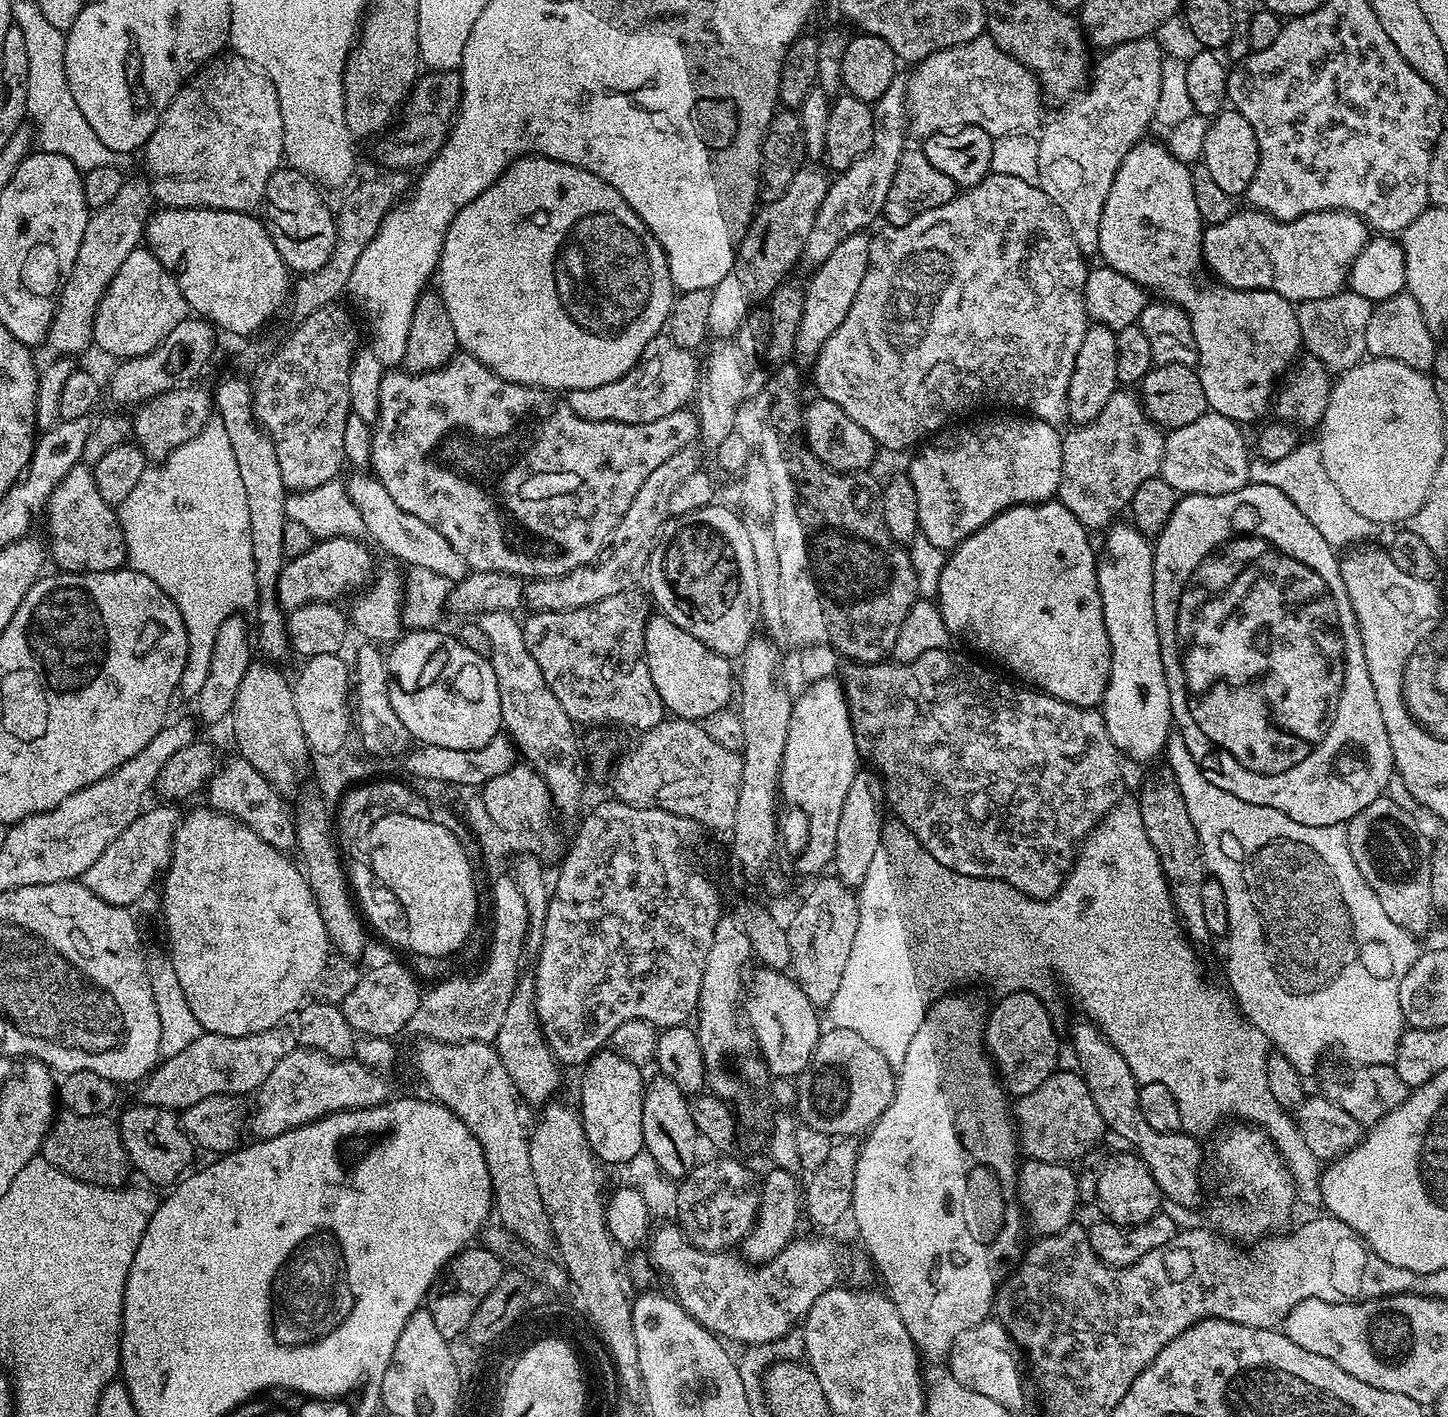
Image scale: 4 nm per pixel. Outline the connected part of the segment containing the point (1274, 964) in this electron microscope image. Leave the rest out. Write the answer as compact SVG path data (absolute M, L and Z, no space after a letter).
M1179 734L1169 735L1167 756L1173 772L1169 773L1186 802L1207 871L1225 890L1229 910L1227 987L1244 1019L1262 1030L1269 1045L1301 1074L1314 1071L1327 1048L1340 1048L1352 1066L1392 1064L1400 1035L1406 1030L1398 990L1422 948L1416 945L1417 937L1402 930L1382 910L1378 894L1362 878L1362 870L1350 854L1347 827L1302 826L1270 806L1242 802L1242 798L1218 790L1205 779Z

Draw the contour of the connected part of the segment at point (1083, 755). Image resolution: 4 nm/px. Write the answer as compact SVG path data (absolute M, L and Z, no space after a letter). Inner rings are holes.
M935 648L907 662L881 662L856 664L852 680L845 679L843 686L848 697L848 713L854 730L856 751L869 760L871 767L879 772L886 785L886 800L897 812L899 823L905 824L922 842L922 846L942 866L967 876L981 876L987 880L1001 880L1014 890L1035 900L1049 900L1068 879L1078 846L1096 829L1104 815L1125 795L1124 776L1120 773L1121 753L1112 744L1106 730L1103 711L1096 708L1079 708L1049 696L1046 692L1028 686L1017 686L1011 679L999 680L980 664L948 648Z

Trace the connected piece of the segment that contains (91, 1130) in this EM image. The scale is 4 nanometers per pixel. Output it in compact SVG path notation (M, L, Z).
M69 1111L57 1115L44 1137L42 1155L67 1176L88 1184L100 1184L103 1188L123 1189L126 1184L124 1179L130 1173L128 1155L120 1137L120 1125L111 1115L79 1116Z

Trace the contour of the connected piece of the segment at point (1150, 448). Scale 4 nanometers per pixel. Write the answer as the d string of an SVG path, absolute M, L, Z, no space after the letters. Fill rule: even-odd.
M1117 390L1113 392L1110 402L1106 402L1106 406L1102 406L1102 410L1098 410L1094 419L1073 427L1071 429L1073 432L1065 431L1060 441L1062 472L1058 499L1066 506L1066 510L1070 510L1070 514L1074 514L1074 518L1078 518L1078 522L1082 522L1082 526L1089 530L1107 529L1119 517L1116 515L1129 507L1142 482L1160 475L1165 433L1159 424L1152 423L1144 415L1139 395L1132 393L1131 396L1128 392L1131 391Z

